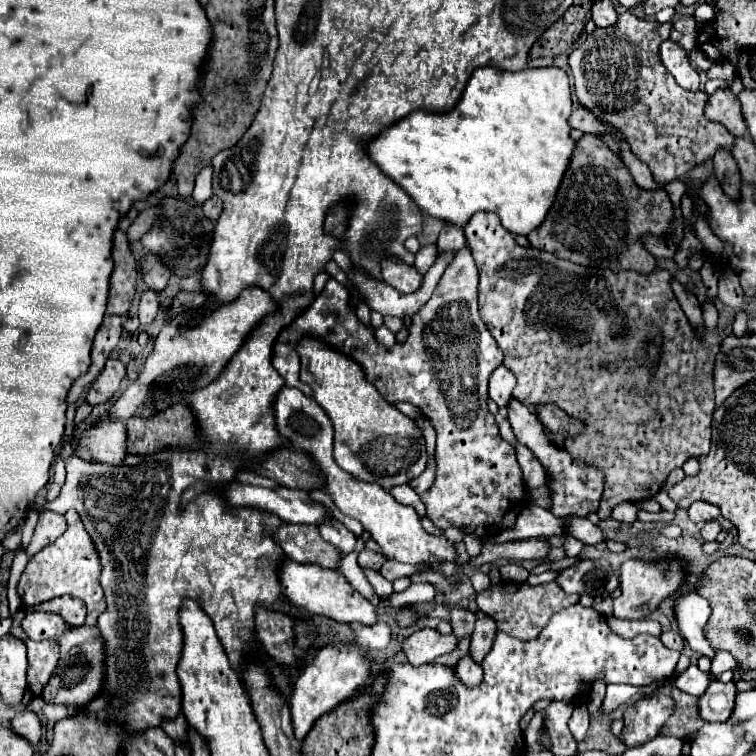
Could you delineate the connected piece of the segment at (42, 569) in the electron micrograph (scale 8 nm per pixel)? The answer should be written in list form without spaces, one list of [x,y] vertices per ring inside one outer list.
[[[69,509],[65,513],[65,519],[67,519],[67,531],[51,545],[47,545],[45,549],[41,549],[39,553],[35,553],[21,579],[19,579],[19,585],[17,585],[17,595],[21,597],[21,603],[23,605],[39,605],[43,601],[49,601],[53,597],[59,597],[59,595],[73,595],[73,597],[79,597],[85,605],[87,605],[87,619],[85,619],[85,625],[93,627],[97,623],[97,615],[105,611],[105,599],[103,599],[103,591],[101,591],[101,585],[99,585],[99,573],[101,573],[101,563],[99,563],[99,557],[97,557],[97,551],[95,551],[95,545],[89,537],[89,533],[85,531],[79,515]]]

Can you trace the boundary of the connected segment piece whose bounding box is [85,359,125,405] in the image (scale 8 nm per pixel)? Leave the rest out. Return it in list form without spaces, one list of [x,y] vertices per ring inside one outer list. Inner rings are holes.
[[[109,359],[103,367],[103,371],[99,373],[99,377],[91,383],[85,401],[89,405],[101,405],[105,401],[109,401],[117,389],[121,387],[121,381],[125,379],[125,365],[117,359]]]

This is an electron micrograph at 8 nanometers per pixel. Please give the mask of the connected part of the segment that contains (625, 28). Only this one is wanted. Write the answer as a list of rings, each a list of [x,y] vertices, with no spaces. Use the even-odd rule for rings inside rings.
[[[621,13],[613,27],[595,29],[587,39],[569,55],[569,67],[575,79],[575,93],[583,107],[595,113],[601,121],[611,123],[619,129],[627,143],[631,145],[633,155],[643,161],[655,181],[667,185],[673,179],[687,175],[697,165],[705,165],[719,149],[733,149],[733,135],[719,123],[711,123],[703,115],[703,107],[709,99],[705,91],[687,91],[679,87],[669,71],[659,61],[659,45],[669,37],[671,23],[641,21],[631,13]]]

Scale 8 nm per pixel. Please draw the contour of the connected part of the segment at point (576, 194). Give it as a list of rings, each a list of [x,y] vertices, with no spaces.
[[[583,135],[577,141],[571,165],[559,187],[557,199],[539,229],[527,235],[531,247],[555,253],[561,259],[595,269],[633,269],[653,273],[657,257],[639,241],[645,235],[667,237],[673,221],[673,203],[667,191],[643,191],[633,181],[627,165],[601,137]]]

